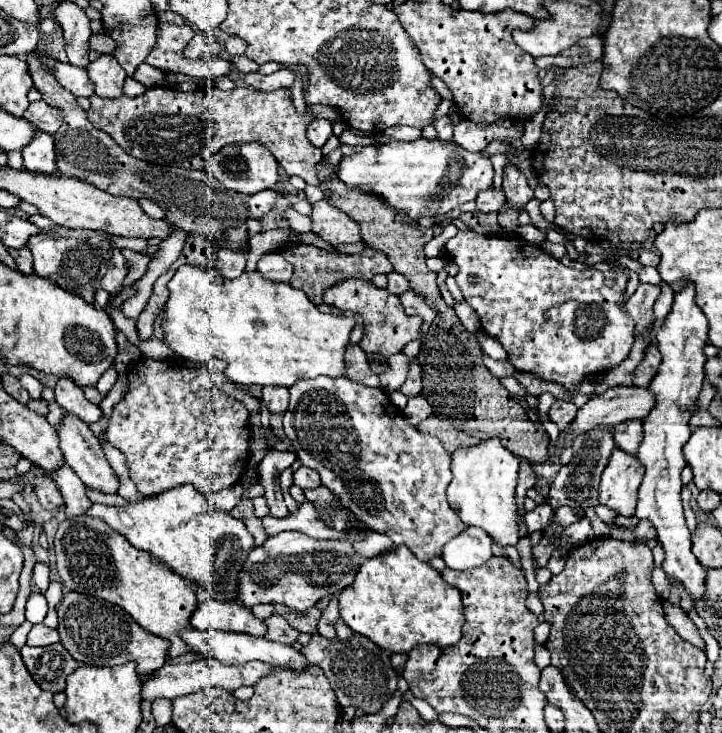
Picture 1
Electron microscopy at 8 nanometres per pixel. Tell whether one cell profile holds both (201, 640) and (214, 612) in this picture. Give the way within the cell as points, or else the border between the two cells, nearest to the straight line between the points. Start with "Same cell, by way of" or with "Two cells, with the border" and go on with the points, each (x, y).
Two cells, with the border (191, 627), (199, 630), (233, 631), (238, 633), (247, 633), (250, 635), (255, 635), (256, 637), (264, 636)

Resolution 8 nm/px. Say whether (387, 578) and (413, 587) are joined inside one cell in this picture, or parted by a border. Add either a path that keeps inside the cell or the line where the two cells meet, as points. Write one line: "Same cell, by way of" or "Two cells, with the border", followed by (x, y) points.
Same cell, by way of (410, 590)

